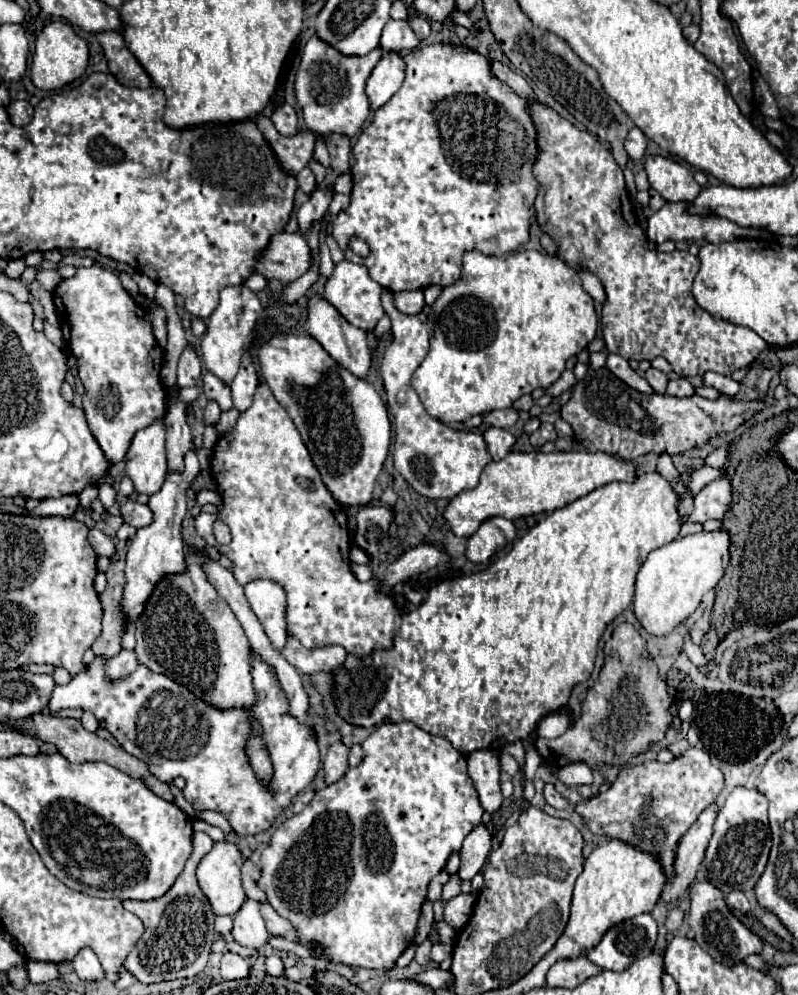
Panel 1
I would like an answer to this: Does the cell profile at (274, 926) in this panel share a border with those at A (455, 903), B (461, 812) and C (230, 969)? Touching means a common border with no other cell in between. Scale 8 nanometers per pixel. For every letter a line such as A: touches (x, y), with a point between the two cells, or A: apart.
A: apart
B: touches (285, 918)
C: apart

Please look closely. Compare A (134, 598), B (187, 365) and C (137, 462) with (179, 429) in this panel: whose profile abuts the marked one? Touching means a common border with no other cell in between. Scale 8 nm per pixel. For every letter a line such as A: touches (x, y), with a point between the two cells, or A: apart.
A: touches (183, 462)
B: touches (188, 386)
C: touches (165, 445)

